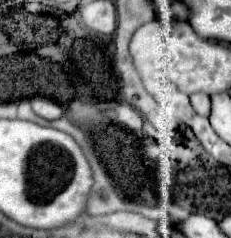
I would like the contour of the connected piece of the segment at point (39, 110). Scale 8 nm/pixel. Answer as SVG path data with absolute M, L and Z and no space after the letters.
M34 97L32 99L32 109L34 109L36 115L40 115L42 119L48 119L48 121L64 117L64 109L58 103L54 103L50 99L44 99L44 97Z

